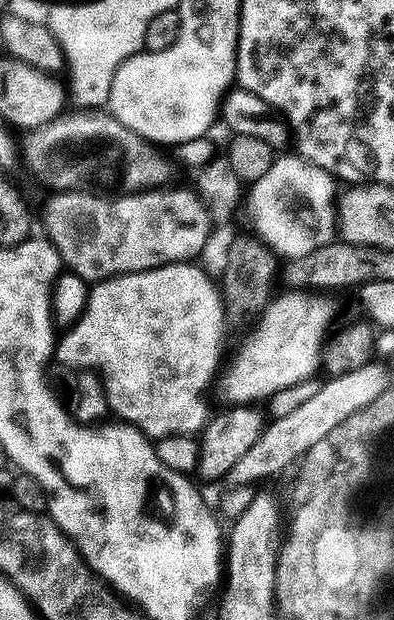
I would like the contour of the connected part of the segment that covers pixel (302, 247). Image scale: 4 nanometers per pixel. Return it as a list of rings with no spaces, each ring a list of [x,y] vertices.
[[[297,154],[279,155],[268,174],[249,185],[248,200],[254,218],[255,231],[276,257],[287,256],[293,262],[320,246],[331,243],[336,236],[336,196],[331,173]]]

